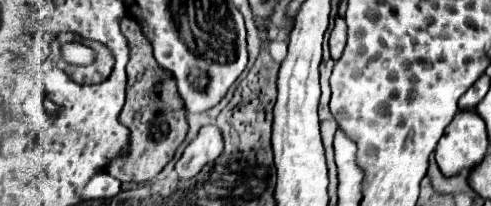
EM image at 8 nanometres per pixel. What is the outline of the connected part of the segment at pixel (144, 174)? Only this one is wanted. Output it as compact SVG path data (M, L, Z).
M124 16L120 20L120 28L130 44L130 62L126 66L126 104L120 112L120 122L130 130L130 154L110 162L106 172L120 182L146 182L152 180L172 160L176 148L184 142L188 134L186 106L178 94L174 76L164 70L162 78L160 66L152 56L152 46L142 34L138 22L134 22L130 16Z

